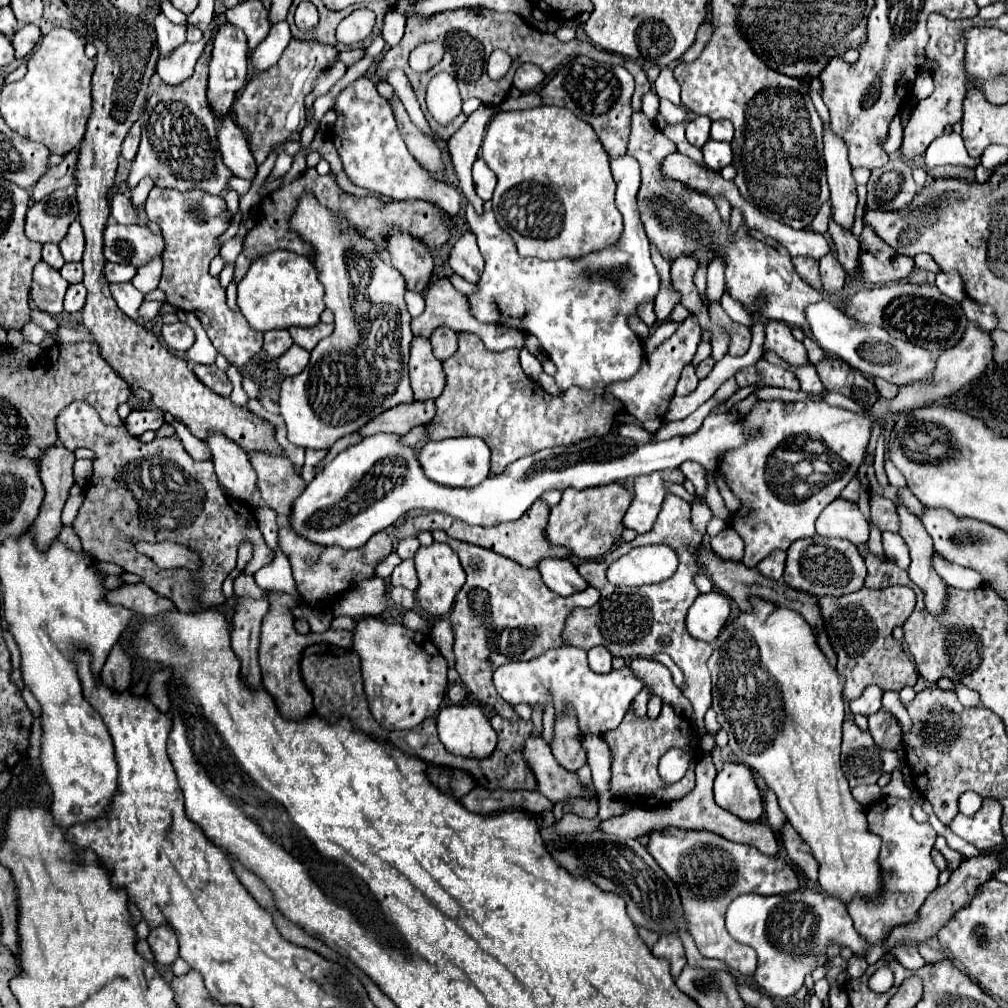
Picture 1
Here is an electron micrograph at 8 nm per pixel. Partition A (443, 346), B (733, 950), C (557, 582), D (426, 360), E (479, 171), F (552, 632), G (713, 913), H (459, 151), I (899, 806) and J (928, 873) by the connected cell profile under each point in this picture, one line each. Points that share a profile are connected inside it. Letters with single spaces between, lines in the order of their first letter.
A
B G
C
D
E
F
H
I J

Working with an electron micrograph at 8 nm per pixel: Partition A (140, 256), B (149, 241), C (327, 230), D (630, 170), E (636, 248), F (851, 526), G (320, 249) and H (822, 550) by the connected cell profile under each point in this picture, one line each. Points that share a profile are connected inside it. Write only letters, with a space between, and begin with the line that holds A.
A B
C G
D E
F
H

